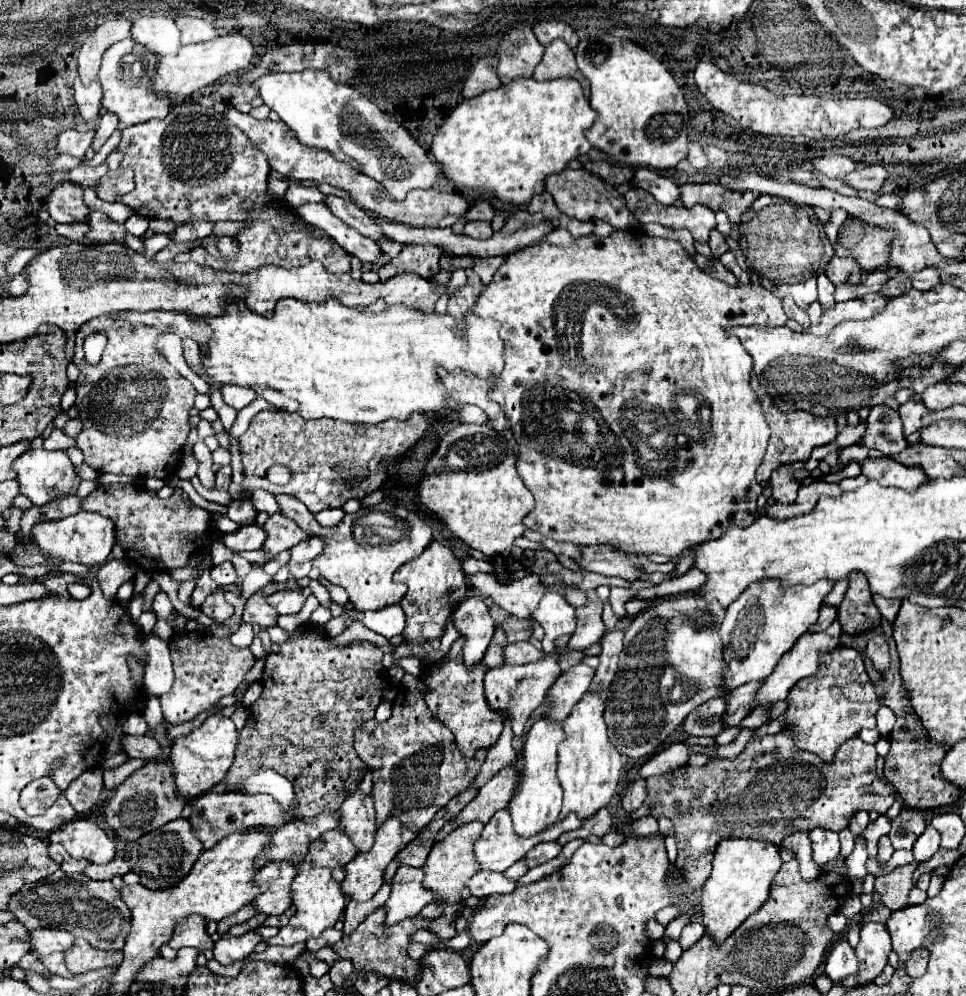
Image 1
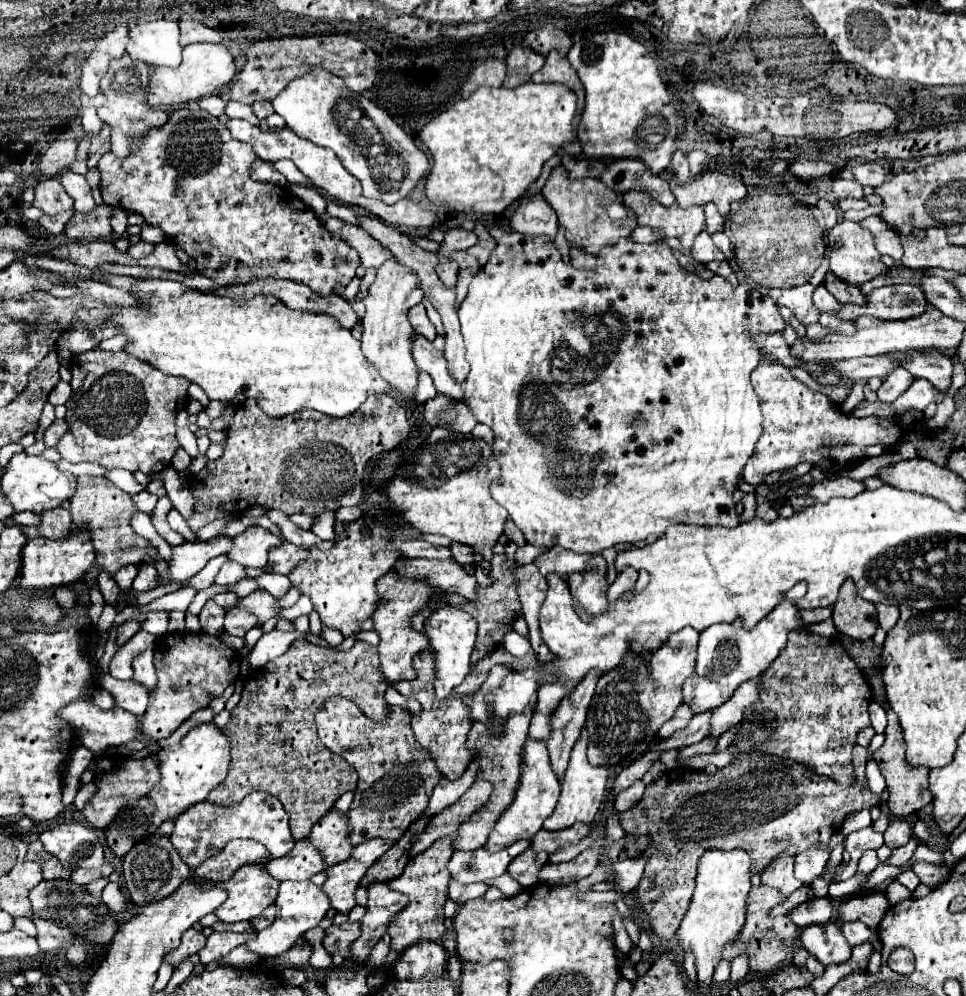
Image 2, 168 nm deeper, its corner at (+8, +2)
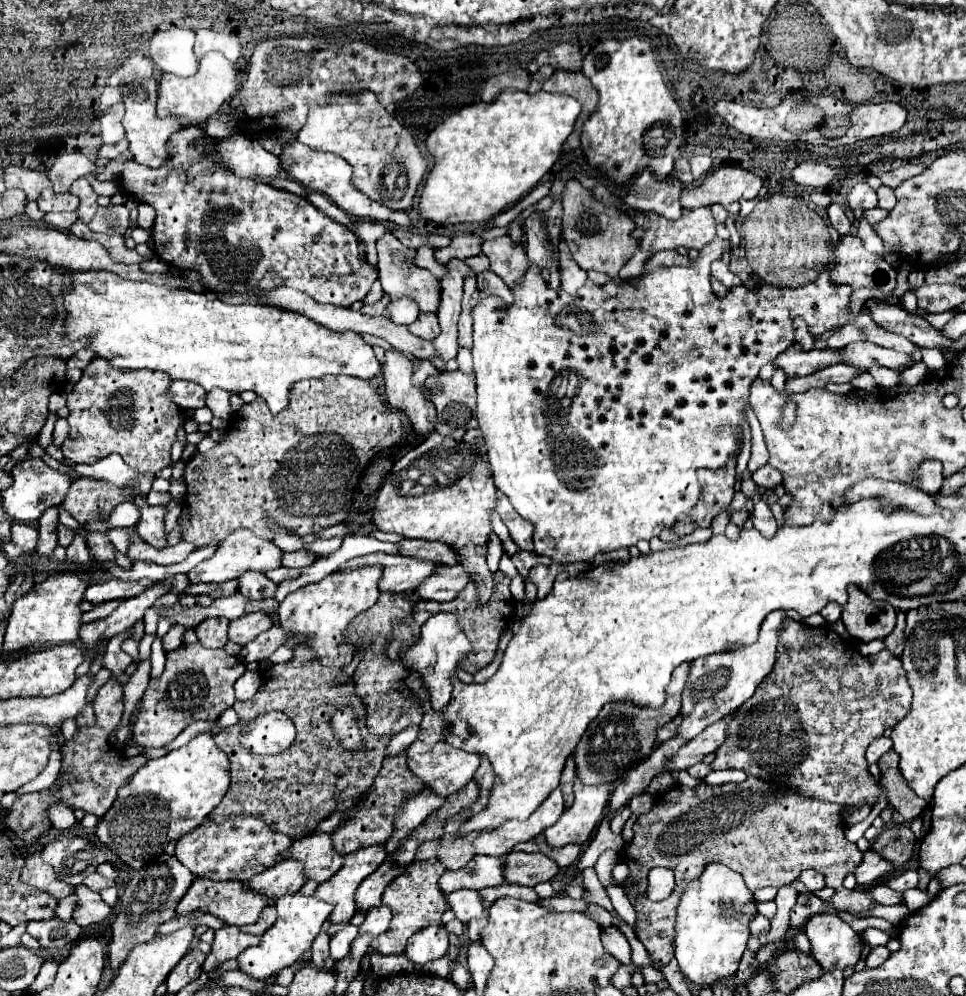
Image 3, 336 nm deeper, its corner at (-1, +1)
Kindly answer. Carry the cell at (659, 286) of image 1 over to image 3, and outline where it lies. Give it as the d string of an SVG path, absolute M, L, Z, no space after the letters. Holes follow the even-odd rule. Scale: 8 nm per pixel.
M715 238L711 244L707 244L701 252L699 252L699 258L691 264L691 266L671 266L671 268L655 268L651 274L647 276L641 276L641 278L635 278L635 280L627 280L623 282L623 286L619 286L619 294L615 298L601 298L601 286L597 286L595 282L587 280L583 288L579 288L577 296L569 296L567 292L563 292L561 288L553 290L549 288L549 284L539 276L539 268L537 266L529 266L529 272L525 274L523 282L519 282L515 288L513 288L513 306L509 306L507 310L503 308L503 300L493 296L493 294L487 294L479 300L479 304L475 306L473 310L473 360L475 360L475 380L477 380L477 422L479 422L479 430L481 430L481 436L485 440L485 448L487 448L487 456L489 456L489 464L491 464L491 470L493 470L493 480L495 480L495 486L499 490L503 490L513 508L525 518L529 520L533 526L535 526L535 534L533 534L533 542L535 542L535 554L539 556L549 556L553 562L557 564L573 564L573 562L585 562L585 564L591 564L595 560L597 554L607 554L611 550L617 550L617 548L625 548L625 546L635 546L639 540L651 540L653 536L659 536L663 528L671 528L675 524L675 520L681 516L681 514L689 514L691 508L697 504L699 500L699 494L701 494L701 488L699 488L699 482L697 482L697 468L711 468L711 470L717 470L721 468L729 458L733 458L735 450L737 450L737 440L739 436L743 434L743 420L741 416L745 414L745 404L749 404L749 386L751 382L757 378L757 372L763 364L771 362L775 358L775 354L781 354L783 350L787 350L787 346L793 344L793 320L789 316L787 310L783 308L777 308L773 306L767 298L759 296L755 290L747 290L743 285L736 286L727 292L725 298L717 298L713 292L711 292L711 278L709 278L709 266L713 260L719 260L723 252L727 252L731 248L731 240L721 240L721 238Z

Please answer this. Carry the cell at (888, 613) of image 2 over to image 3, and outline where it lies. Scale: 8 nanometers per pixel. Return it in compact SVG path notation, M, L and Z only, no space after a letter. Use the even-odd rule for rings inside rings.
M901 610L897 612L897 626L883 642L885 642L885 648L891 650L891 654L895 654L897 658L901 656L903 642L905 642L905 612L901 612Z

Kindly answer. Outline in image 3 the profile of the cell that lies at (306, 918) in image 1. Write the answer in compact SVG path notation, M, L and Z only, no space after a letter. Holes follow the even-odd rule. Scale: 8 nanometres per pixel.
M301 894L281 896L275 902L275 908L277 908L277 922L261 936L257 946L249 946L237 958L239 970L255 980L267 980L269 976L275 976L281 968L295 964L299 960L299 956L307 948L311 948L311 942L319 934L321 924L327 920L327 916L333 910L329 904L325 904L313 896L301 896Z

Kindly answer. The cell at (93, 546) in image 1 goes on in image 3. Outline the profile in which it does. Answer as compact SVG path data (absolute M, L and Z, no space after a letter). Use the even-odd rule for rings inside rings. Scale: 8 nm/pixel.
M67 572L51 576L49 580L43 580L41 584L35 584L35 592L29 592L21 596L7 620L5 630L5 644L3 652L19 652L31 646L55 646L55 644L73 644L79 640L79 628L81 628L81 610L79 600L89 586L87 574L83 572Z

